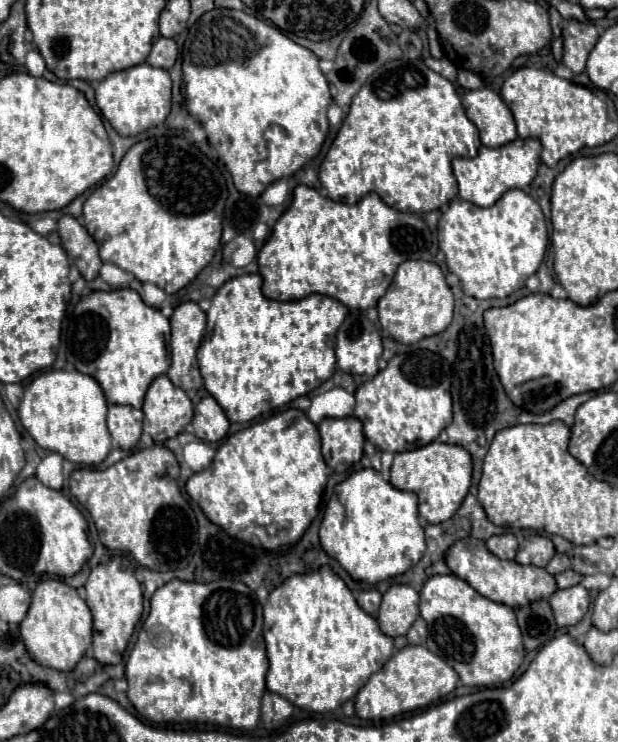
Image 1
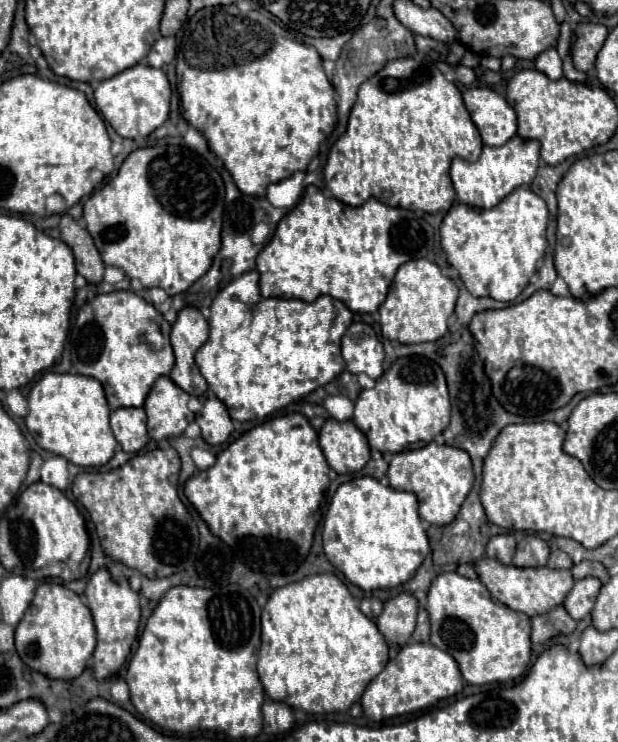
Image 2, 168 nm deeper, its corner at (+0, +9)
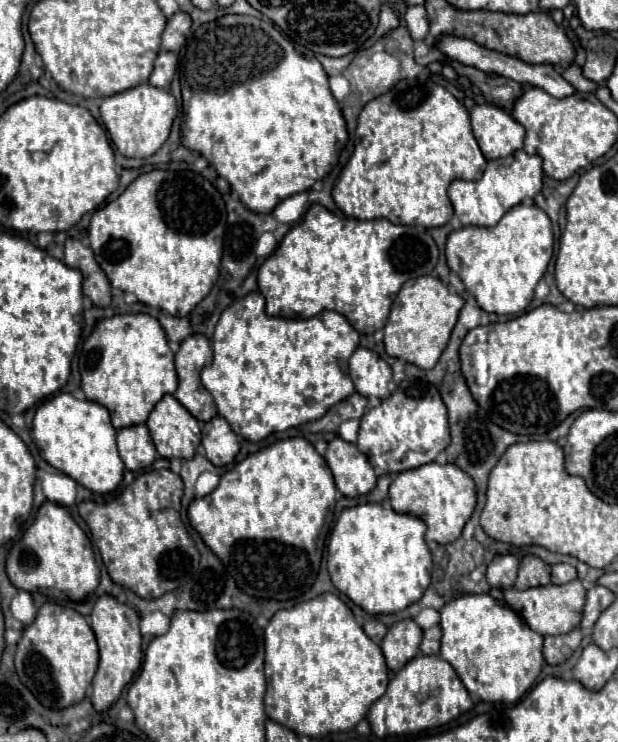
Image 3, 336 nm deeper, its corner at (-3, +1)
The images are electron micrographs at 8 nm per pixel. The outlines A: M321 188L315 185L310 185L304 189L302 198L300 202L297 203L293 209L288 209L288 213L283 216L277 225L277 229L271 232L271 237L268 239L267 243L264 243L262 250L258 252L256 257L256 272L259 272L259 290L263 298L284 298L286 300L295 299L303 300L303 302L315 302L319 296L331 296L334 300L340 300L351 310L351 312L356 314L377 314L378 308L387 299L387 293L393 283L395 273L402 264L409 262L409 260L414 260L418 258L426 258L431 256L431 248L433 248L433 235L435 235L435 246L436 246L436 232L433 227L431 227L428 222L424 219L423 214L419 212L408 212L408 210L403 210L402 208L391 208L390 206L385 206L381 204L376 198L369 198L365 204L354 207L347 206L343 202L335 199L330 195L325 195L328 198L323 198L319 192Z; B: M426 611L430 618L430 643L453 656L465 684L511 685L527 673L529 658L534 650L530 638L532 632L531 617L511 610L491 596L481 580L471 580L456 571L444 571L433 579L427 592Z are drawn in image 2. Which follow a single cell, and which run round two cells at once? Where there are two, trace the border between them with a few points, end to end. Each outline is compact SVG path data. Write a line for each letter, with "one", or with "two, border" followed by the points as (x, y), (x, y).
A: one
B: one

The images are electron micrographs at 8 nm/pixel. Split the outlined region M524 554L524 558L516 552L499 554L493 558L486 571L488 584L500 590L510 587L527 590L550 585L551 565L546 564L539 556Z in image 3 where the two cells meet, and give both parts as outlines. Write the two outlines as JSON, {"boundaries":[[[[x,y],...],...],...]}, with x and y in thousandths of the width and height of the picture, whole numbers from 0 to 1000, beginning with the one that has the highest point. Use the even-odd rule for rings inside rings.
{"boundaries":[[[[833,745],[804,748],[790,760],[786,780],[796,792],[816,795],[832,791],[837,782],[841,749]]],[[[848,745],[840,753],[840,767],[832,791],[853,795],[867,790],[892,787],[892,761],[883,760],[872,749]]]]}

